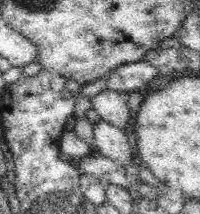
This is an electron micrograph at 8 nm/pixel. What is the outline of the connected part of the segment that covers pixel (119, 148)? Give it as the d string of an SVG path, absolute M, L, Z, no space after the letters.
M101 119L93 124L94 146L96 154L105 156L119 166L133 165L133 155L131 155L131 144L127 141L125 131L105 122Z

